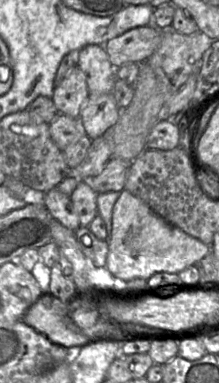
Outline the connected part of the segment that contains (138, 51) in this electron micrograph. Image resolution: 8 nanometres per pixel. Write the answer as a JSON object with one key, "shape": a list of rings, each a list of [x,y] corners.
{"shape":[[[154,24],[136,27],[109,40],[104,48],[112,65],[119,68],[126,63],[144,63],[161,42],[161,30]]]}

